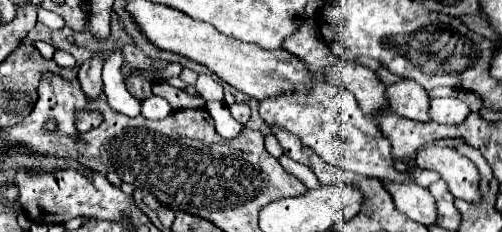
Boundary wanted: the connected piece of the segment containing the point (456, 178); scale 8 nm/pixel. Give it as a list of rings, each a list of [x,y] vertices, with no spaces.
[[[427,144],[425,148],[417,152],[415,162],[419,168],[437,170],[441,178],[447,182],[449,192],[455,198],[469,200],[469,202],[479,200],[479,192],[477,192],[479,172],[469,162],[469,158],[461,156],[457,150],[447,148],[447,146]]]

